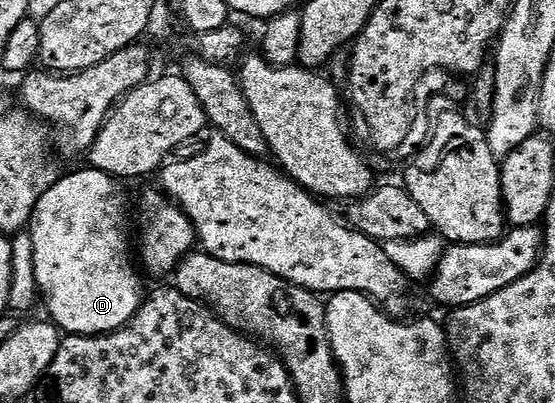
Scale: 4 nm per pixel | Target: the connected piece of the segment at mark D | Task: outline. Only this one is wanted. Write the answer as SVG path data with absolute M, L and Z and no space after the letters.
M85 169L86 171L74 171L71 173L71 175L63 174L53 185L51 185L50 188L45 191L45 193L40 197L40 201L38 202L38 207L34 211L34 217L32 220L33 227L32 227L32 238L34 241L34 272L36 273L36 277L38 278L38 290L40 292L41 298L46 298L46 307L48 310L50 310L49 318L53 320L55 324L63 332L65 332L66 335L108 335L112 331L119 331L121 327L127 326L129 324L130 320L134 318L135 315L138 314L139 311L142 310L142 305L144 302L144 294L142 295L142 279L140 276L138 276L139 268L136 266L134 268L134 263L132 260L130 260L130 247L128 244L126 244L126 239L124 236L122 236L122 231L118 227L122 227L126 223L126 191L121 182L119 180L115 179L113 175L109 175L108 173L104 173L103 171L95 171L93 169Z

